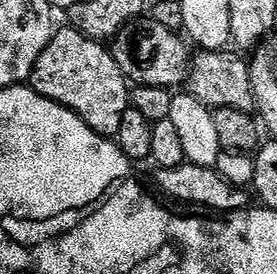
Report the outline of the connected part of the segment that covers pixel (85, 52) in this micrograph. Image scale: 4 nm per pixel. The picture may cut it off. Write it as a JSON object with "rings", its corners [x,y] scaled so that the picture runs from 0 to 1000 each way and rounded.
{"rings":[[[231,99],[231,109],[191,117],[166,186],[137,215],[108,285],[108,318],[123,336],[148,339],[166,361],[235,383],[253,405],[267,405],[336,471],[372,500],[404,507],[422,496],[430,464],[440,460],[440,427],[469,394],[469,299],[444,259],[426,245],[415,204],[390,193],[372,161],[329,150],[310,128],[285,120],[278,106]]]}

